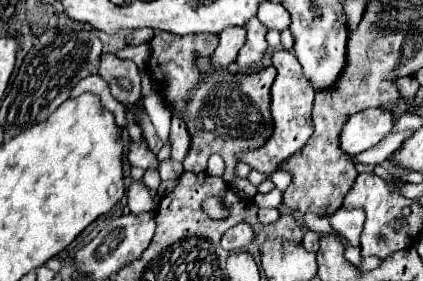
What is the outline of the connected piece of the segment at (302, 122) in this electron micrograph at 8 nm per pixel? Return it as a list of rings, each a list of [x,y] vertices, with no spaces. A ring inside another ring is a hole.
[[[285,49],[273,51],[271,53],[271,63],[277,69],[277,77],[271,85],[271,103],[269,103],[269,111],[271,111],[271,119],[273,119],[273,135],[265,141],[263,147],[237,153],[239,161],[247,163],[251,169],[257,169],[265,175],[275,173],[277,167],[289,155],[297,153],[307,143],[309,135],[313,133],[311,107],[313,107],[313,97],[315,97],[315,89],[311,87],[311,83],[305,77],[301,65],[297,63],[297,57],[291,51],[285,51]]]

